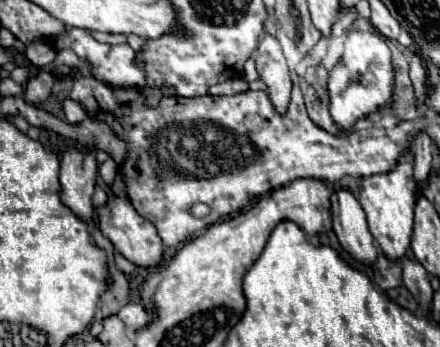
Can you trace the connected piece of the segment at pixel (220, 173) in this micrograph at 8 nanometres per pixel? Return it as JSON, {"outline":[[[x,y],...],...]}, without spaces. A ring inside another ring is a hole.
{"outline":[[[77,76],[73,90],[69,94],[71,100],[77,100],[85,112],[95,118],[95,108],[99,108],[101,116],[105,116],[105,124],[113,130],[117,138],[127,144],[127,166],[125,174],[125,192],[135,210],[147,218],[159,232],[165,246],[177,246],[185,242],[193,232],[203,230],[219,222],[221,218],[247,208],[253,198],[265,196],[267,192],[293,182],[297,178],[315,178],[327,184],[339,182],[343,176],[371,176],[389,172],[403,154],[403,142],[407,134],[413,134],[417,128],[417,118],[413,122],[401,122],[393,128],[393,140],[387,136],[385,128],[365,128],[353,130],[347,136],[333,136],[321,128],[317,128],[305,110],[303,94],[299,84],[293,84],[291,102],[285,114],[279,114],[271,106],[271,98],[267,92],[243,92],[235,96],[201,96],[201,98],[179,98],[179,96],[163,96],[159,104],[147,106],[145,94],[141,88],[113,88],[105,82],[95,80],[93,76]],[[197,202],[203,202],[211,208],[207,218],[195,218],[189,208]]]}

